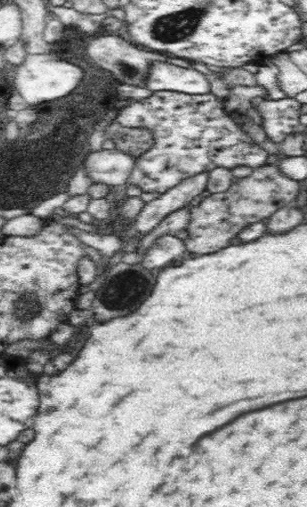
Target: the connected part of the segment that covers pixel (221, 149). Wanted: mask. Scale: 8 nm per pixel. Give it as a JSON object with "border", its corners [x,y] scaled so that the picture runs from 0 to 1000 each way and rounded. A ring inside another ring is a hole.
{"border":[[[502,181],[489,191],[430,203],[391,215],[368,235],[368,243],[391,249],[472,247],[495,256],[502,284],[476,304],[453,310],[443,335],[420,351],[417,363],[450,365],[463,377],[495,377],[528,381],[560,369],[573,369],[593,349],[612,351],[651,337],[691,337],[697,329],[743,329],[749,333],[782,325],[834,331],[840,325],[866,321],[876,304],[860,290],[847,290],[814,258],[801,254],[801,243],[775,243],[730,207],[730,195],[694,183],[671,187],[606,187],[580,181]]]}

